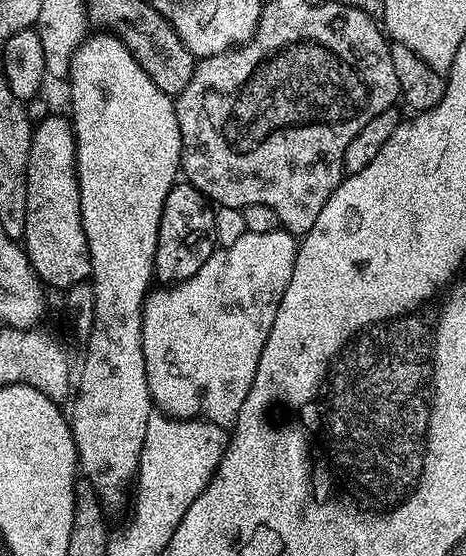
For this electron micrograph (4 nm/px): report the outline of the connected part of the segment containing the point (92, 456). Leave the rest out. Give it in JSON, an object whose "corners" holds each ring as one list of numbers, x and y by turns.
{"corners":[[95,32,84,37,83,41,75,47,75,55,71,57,71,72,69,83,71,82,71,114,69,121,75,130,75,167,77,168,77,180,79,181,79,192,81,194,81,220,85,228,85,240,89,244,89,260,91,261,90,283,95,287,97,304,93,308,93,328,85,340,87,355,83,358,83,371,77,374,77,389,74,391,73,399,75,403,69,409,69,421,71,423,71,435,75,441,75,453,77,455,77,466,82,477,88,478,94,484,96,490,104,499,115,498,119,494,119,489,123,485,130,483,135,474,139,471,139,456,141,454,141,444,145,442,145,424,147,417,153,412,151,393,147,387,147,373,145,372,145,356,143,355,143,303,147,301,149,291,153,286,155,278,155,253,157,252,157,236,159,235,159,225,161,224,161,212,165,204,165,196,175,187,175,183,181,174,181,132,177,124,177,112,172,95,161,92,157,84,141,68,141,64,125,48,123,41,113,34,106,32]]}

